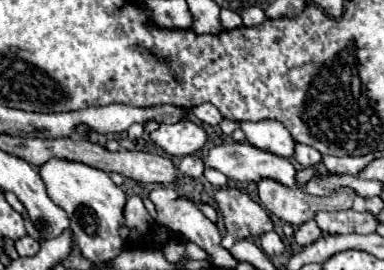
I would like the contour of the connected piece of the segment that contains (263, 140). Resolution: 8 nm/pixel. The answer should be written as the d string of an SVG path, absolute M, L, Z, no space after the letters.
M277 119L263 121L243 121L241 129L247 141L263 151L279 157L293 157L293 137Z

